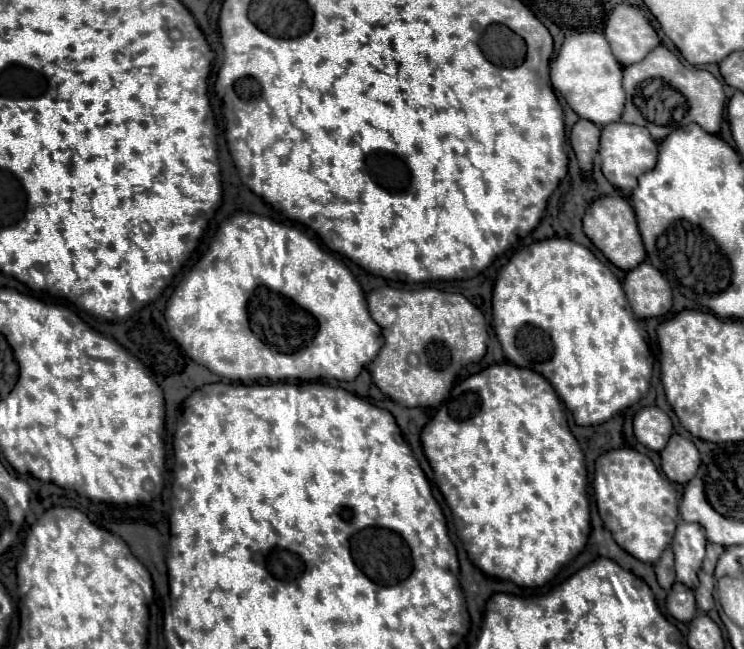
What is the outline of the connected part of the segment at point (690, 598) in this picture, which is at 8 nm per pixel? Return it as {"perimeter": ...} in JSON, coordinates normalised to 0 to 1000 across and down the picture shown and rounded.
{"perimeter":[[[907,897],[899,918],[897,918],[897,943],[915,955],[915,958],[929,958],[931,949],[937,946],[937,934],[934,934],[934,918],[931,909],[923,906],[915,897]]]}

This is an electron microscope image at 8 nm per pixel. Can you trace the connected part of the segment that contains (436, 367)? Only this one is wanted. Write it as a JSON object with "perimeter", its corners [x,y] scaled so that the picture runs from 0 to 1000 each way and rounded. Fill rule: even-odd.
{"perimeter":[[[507,444],[493,453],[501,493],[515,505],[517,533],[499,558],[504,595],[544,629],[590,629],[628,561],[641,561],[655,542],[652,490],[625,456],[587,444],[534,447]]]}

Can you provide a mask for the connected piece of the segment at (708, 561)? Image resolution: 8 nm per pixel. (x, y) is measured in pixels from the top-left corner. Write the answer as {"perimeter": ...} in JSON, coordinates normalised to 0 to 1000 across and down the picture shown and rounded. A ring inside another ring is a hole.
{"perimeter":[[[950,838],[950,860],[948,860],[948,872],[945,872],[945,878],[950,881],[950,884],[958,884],[958,878],[961,878],[961,869],[964,869],[964,860],[972,854],[972,844],[969,841],[964,841],[964,838]]]}

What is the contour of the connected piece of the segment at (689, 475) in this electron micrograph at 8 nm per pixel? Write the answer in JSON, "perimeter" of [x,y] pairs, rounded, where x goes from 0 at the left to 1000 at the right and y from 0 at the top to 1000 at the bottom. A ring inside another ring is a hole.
{"perimeter":[[[905,669],[888,693],[888,721],[902,743],[923,746],[934,737],[942,706],[934,684],[913,669]]]}

